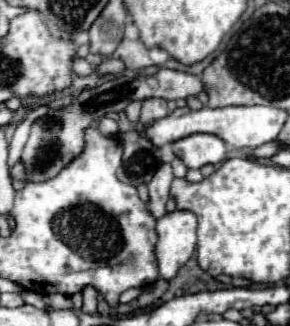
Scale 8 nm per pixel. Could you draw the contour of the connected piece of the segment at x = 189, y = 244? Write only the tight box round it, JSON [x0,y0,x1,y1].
[155,211,197,281]

